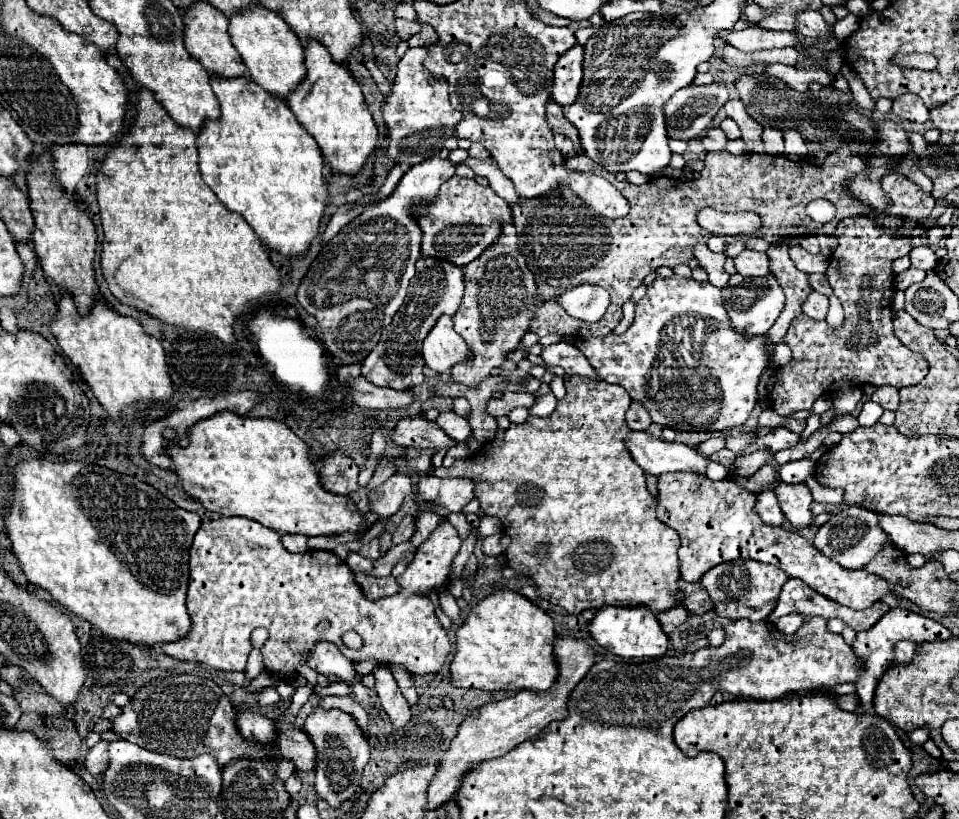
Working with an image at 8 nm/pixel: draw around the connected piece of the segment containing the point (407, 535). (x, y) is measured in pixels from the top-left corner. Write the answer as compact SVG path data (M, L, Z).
M406 515L392 537L393 543L397 545L409 540L413 535L414 530L415 518L411 515Z

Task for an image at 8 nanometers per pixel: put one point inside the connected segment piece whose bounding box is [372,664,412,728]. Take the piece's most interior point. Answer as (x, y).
(395, 704)

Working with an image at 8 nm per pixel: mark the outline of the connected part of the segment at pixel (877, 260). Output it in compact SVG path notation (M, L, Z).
M856 216L846 218L838 224L834 236L838 238L838 248L834 250L830 258L830 266L826 270L828 284L832 286L834 294L838 296L842 308L844 308L844 322L838 328L832 328L828 322L816 322L808 318L806 314L800 314L796 322L788 328L788 334L784 342L792 350L792 360L776 370L776 382L770 390L770 406L780 416L790 416L798 410L812 410L814 402L826 394L832 392L832 388L840 386L860 386L860 384L872 384L872 386L894 386L894 388L906 388L916 386L926 374L928 374L928 362L922 354L908 350L892 330L892 296L894 296L894 272L892 262L900 256L906 256L912 246L910 238L896 238L894 230L886 230L876 226L874 218Z

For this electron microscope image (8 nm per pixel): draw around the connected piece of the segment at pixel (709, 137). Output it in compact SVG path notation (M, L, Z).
M712 128L708 130L704 136L702 136L702 144L704 148L710 152L710 150L724 150L726 148L726 136L722 134L720 128Z

